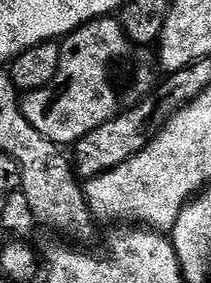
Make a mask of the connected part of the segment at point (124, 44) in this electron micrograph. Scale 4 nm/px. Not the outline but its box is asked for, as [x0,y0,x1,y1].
[22,16,157,147]

